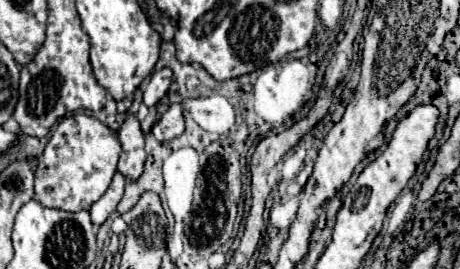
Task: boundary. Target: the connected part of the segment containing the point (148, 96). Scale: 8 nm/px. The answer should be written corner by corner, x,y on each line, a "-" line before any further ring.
162,68
162,70
154,72
146,90
144,90
144,104
148,108
156,106
168,94
170,84
172,84
172,70
170,68

